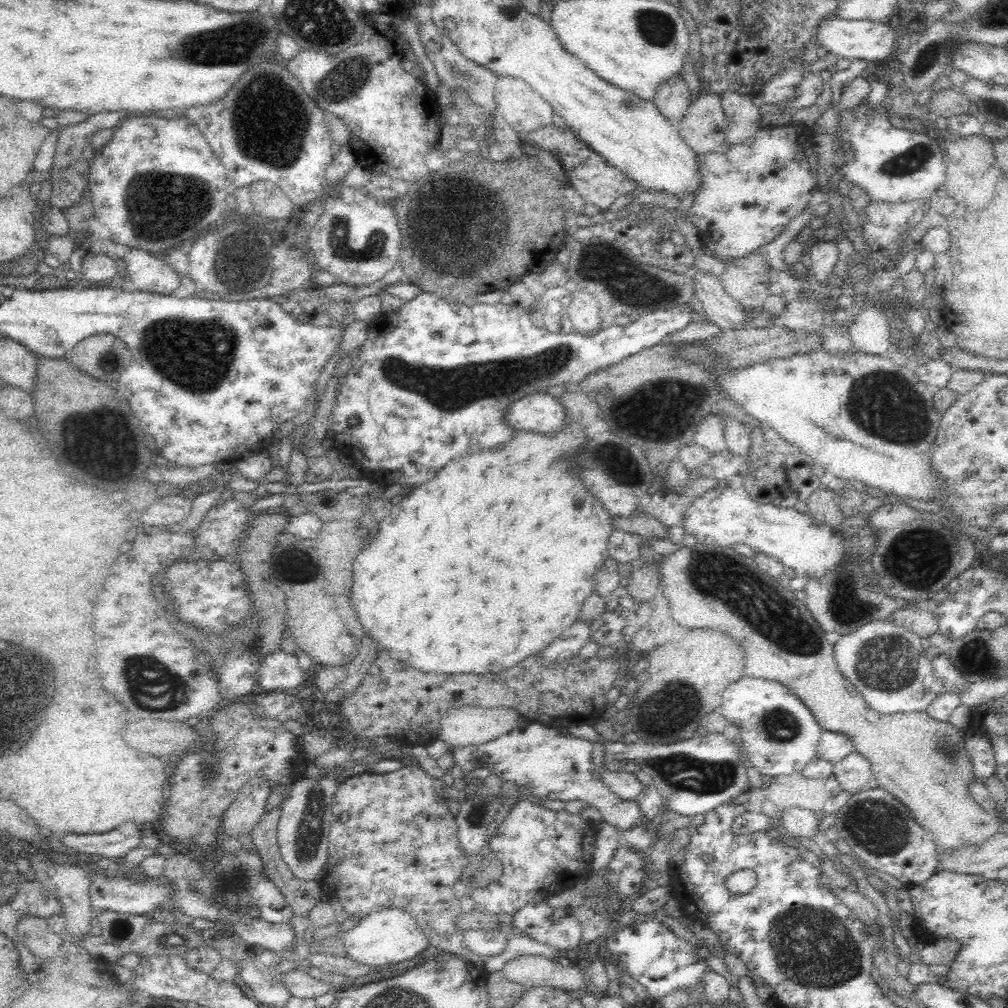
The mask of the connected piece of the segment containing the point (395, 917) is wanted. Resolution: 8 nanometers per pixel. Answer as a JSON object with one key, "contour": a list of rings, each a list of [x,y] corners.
{"contour":[[[386,908],[380,912],[369,913],[366,918],[359,920],[352,930],[339,935],[346,950],[345,957],[360,965],[378,967],[384,964],[394,965],[416,956],[422,948],[426,948],[428,939],[416,930],[416,922],[412,922],[413,918],[410,916],[411,914],[398,908]]]}

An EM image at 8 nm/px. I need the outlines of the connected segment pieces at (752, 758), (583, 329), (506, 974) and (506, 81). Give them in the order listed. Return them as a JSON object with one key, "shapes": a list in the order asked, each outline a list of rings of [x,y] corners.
{"shapes":[[[[740,678],[722,696],[722,716],[742,732],[747,760],[768,778],[800,772],[814,757],[822,730],[812,713],[793,694],[777,682]]],[[[578,289],[571,294],[571,303],[567,308],[567,315],[571,326],[582,335],[591,335],[600,330],[602,317],[600,310],[598,310],[598,302],[586,292],[580,292]]],[[[526,955],[508,960],[500,974],[508,981],[532,987],[556,987],[566,992],[590,987],[583,968],[566,961],[552,961],[544,956]]],[[[500,76],[494,87],[494,101],[498,108],[497,115],[500,115],[502,120],[518,133],[518,136],[532,134],[544,126],[554,124],[554,108],[522,78]]]]}

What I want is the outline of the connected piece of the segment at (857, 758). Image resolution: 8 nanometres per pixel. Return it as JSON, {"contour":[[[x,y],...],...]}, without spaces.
{"contour":[[[854,750],[842,762],[833,765],[833,776],[850,796],[867,788],[868,780],[873,778],[869,762]]]}

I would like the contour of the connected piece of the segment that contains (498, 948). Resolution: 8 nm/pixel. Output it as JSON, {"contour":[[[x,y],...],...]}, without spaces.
{"contour":[[[468,928],[463,932],[464,943],[468,950],[482,958],[501,955],[508,944],[510,933],[491,929],[474,930]]]}

